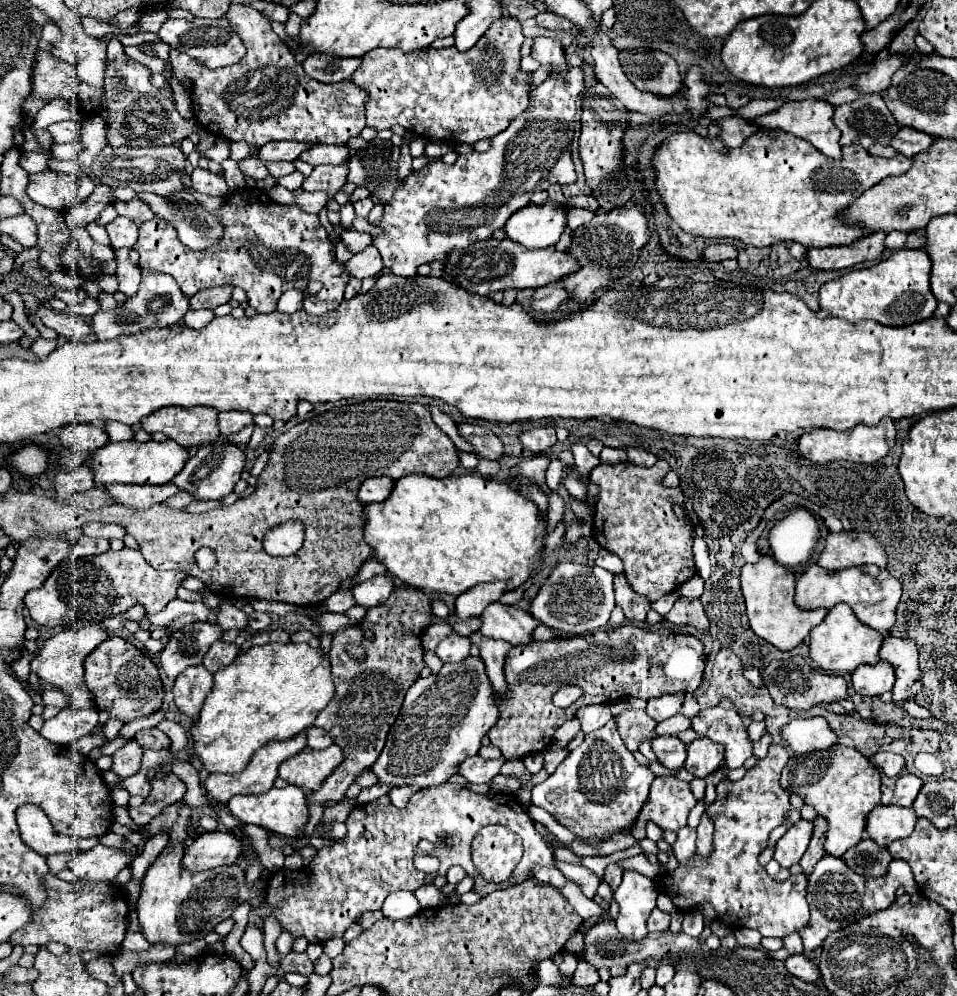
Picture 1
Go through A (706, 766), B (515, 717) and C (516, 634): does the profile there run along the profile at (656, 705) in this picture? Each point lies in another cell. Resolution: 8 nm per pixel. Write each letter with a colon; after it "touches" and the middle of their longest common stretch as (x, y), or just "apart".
A: apart
B: touches (666, 694)
C: apart

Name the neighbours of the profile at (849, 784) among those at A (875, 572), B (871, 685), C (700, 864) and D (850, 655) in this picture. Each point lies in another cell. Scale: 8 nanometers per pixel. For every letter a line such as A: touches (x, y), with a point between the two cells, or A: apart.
A: apart
B: apart
C: touches (780, 778)
D: apart

